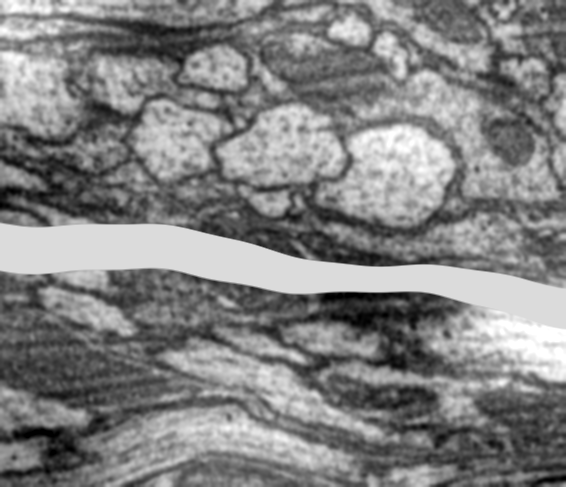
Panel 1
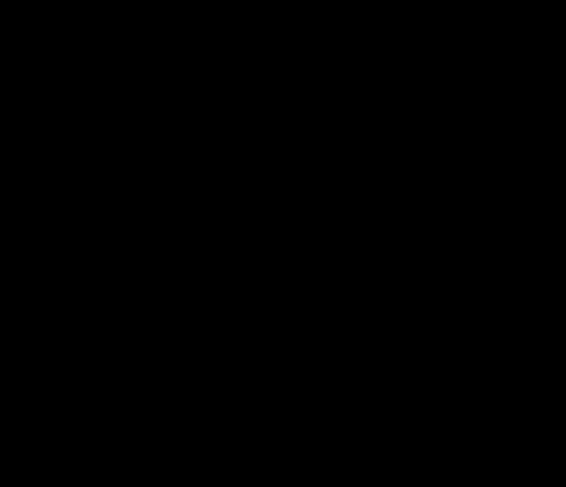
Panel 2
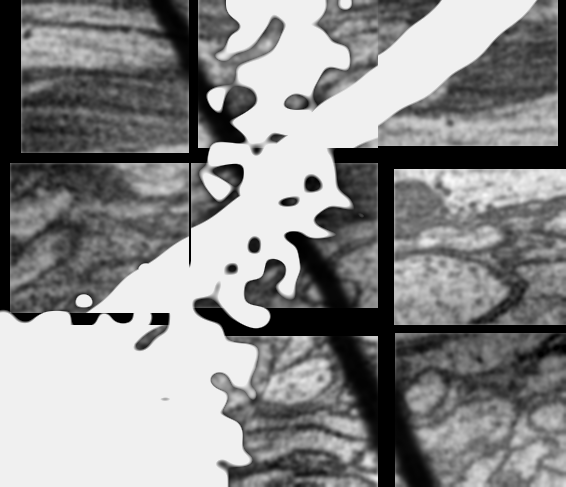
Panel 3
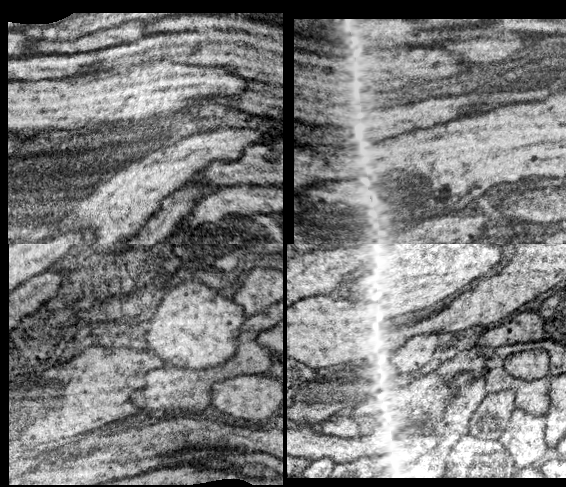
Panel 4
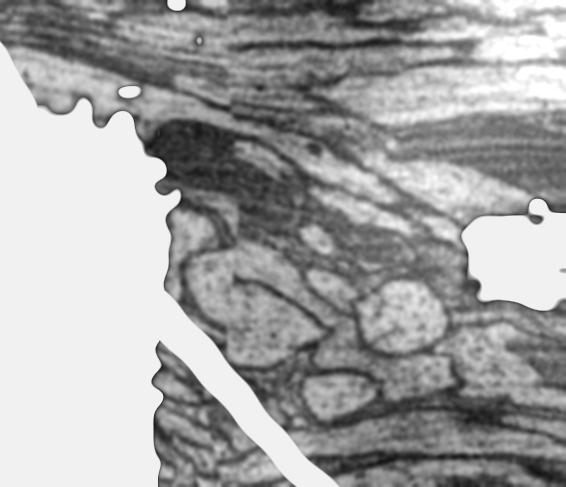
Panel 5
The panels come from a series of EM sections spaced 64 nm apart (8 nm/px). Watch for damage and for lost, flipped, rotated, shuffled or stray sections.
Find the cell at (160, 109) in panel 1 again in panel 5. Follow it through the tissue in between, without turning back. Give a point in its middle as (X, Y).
(401, 316)

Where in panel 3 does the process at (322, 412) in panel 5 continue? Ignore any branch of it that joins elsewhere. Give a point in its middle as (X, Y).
(302, 381)

